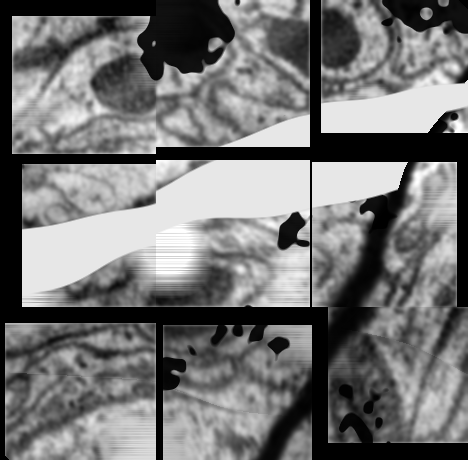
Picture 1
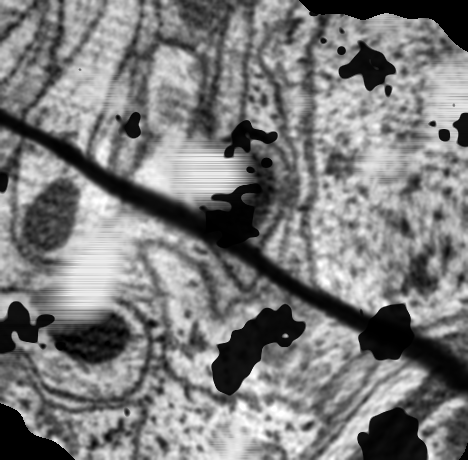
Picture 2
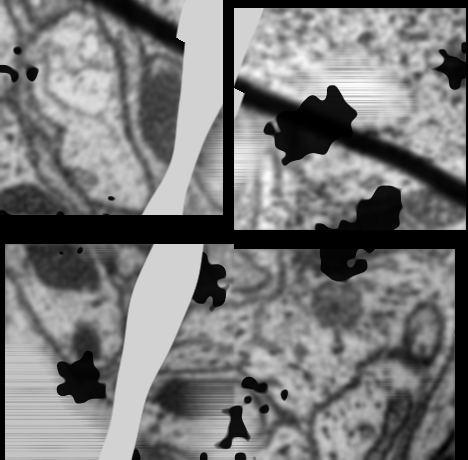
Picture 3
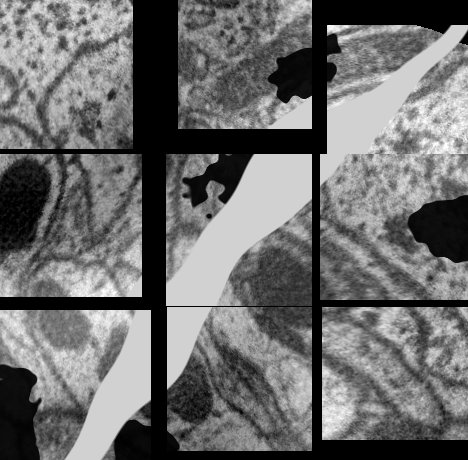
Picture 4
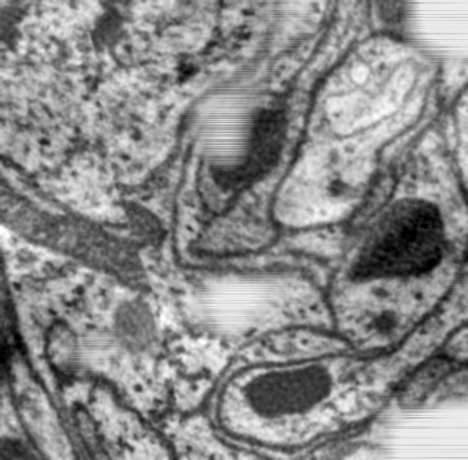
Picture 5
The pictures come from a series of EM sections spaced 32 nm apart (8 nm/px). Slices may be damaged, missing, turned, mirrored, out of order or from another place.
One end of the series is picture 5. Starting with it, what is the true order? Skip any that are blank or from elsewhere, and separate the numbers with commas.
5, 3, 1, 4, 2

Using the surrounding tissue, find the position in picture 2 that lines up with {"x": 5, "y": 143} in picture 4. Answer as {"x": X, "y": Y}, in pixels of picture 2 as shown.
{"x": 116, "y": 377}

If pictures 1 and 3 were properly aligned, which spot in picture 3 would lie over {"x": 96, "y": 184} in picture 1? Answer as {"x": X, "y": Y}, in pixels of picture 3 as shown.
{"x": 86, "y": 106}

